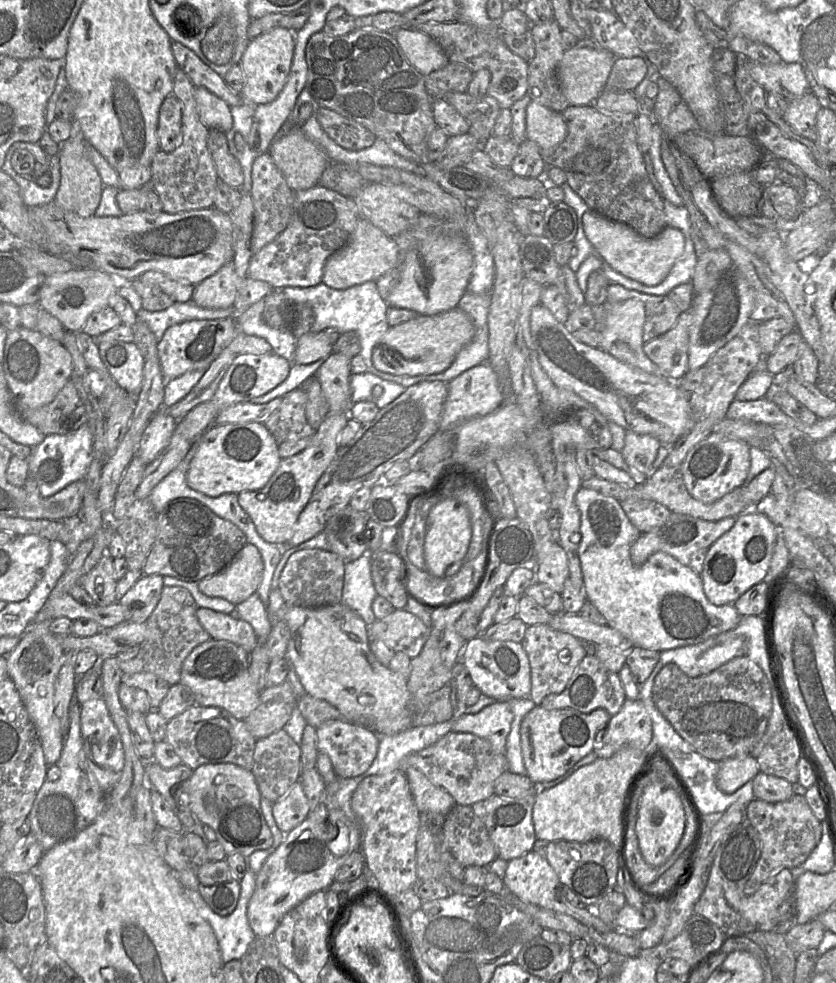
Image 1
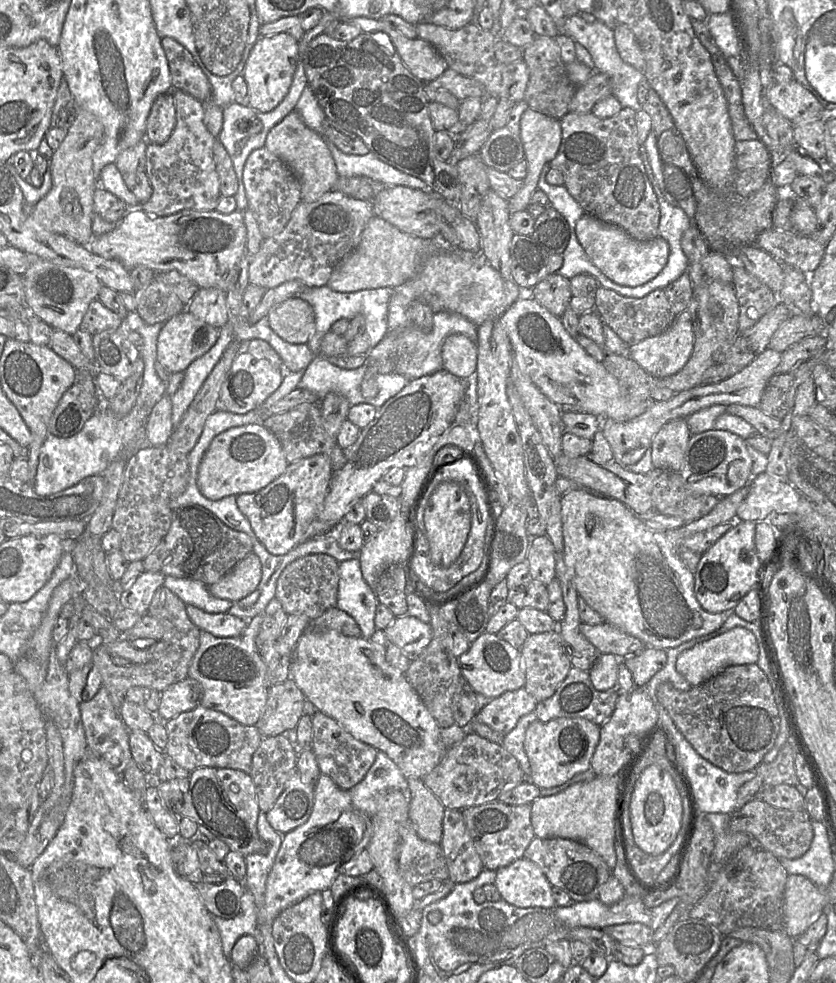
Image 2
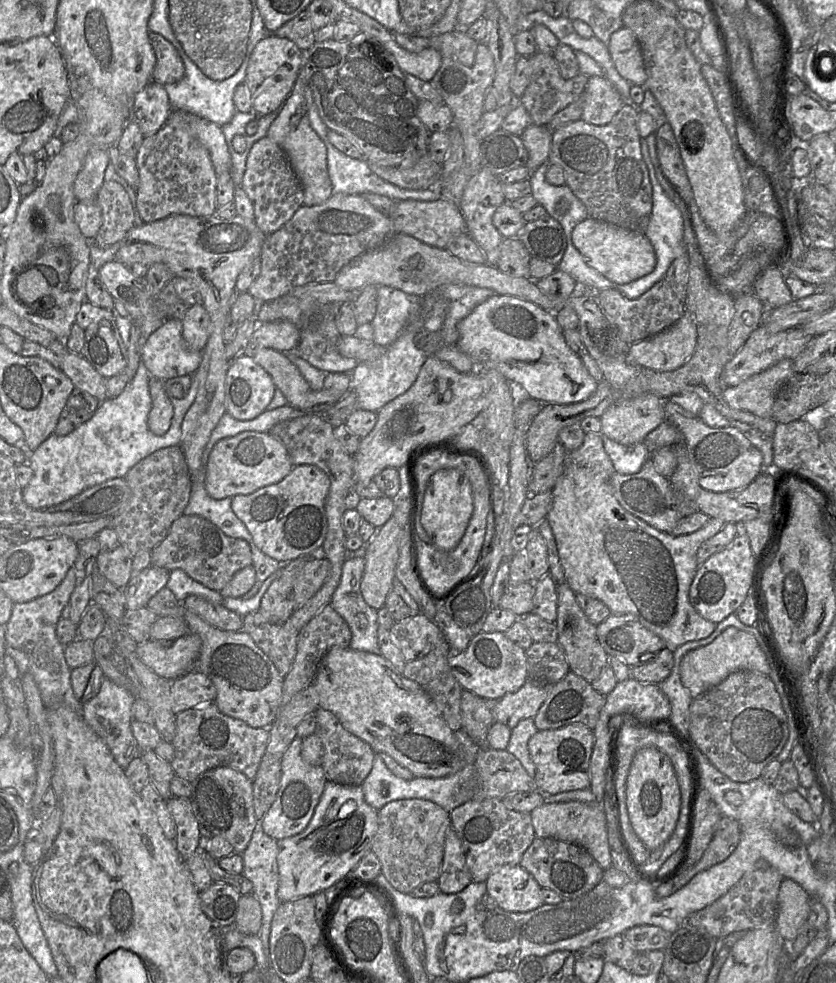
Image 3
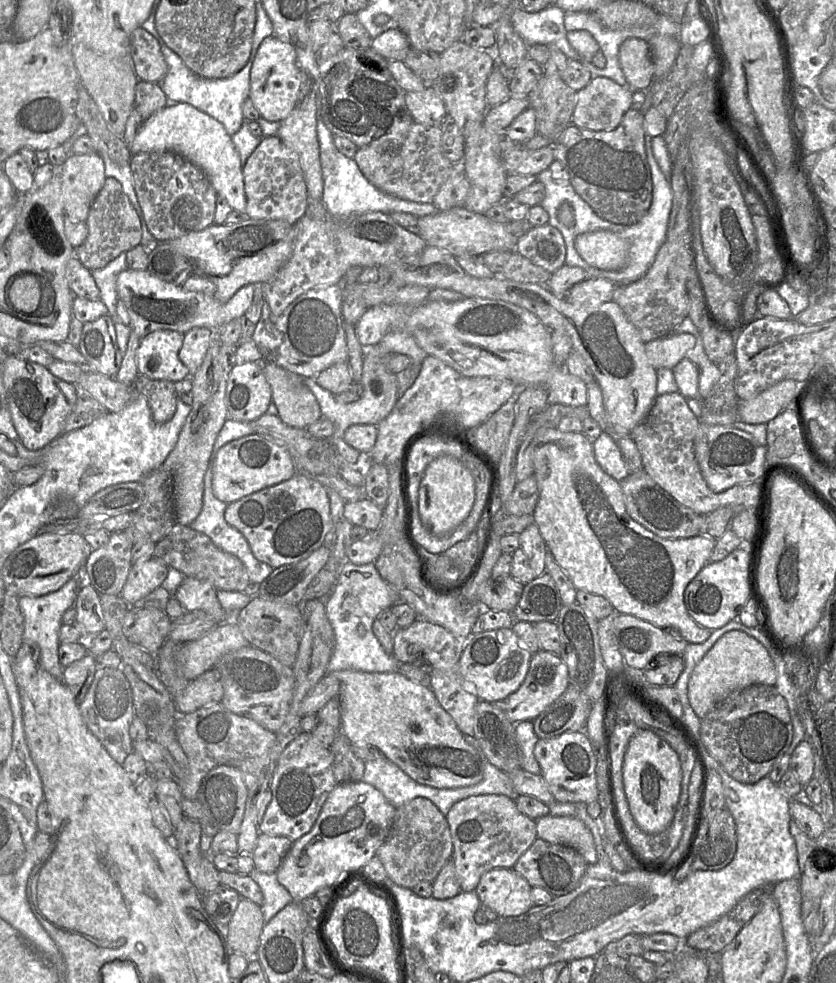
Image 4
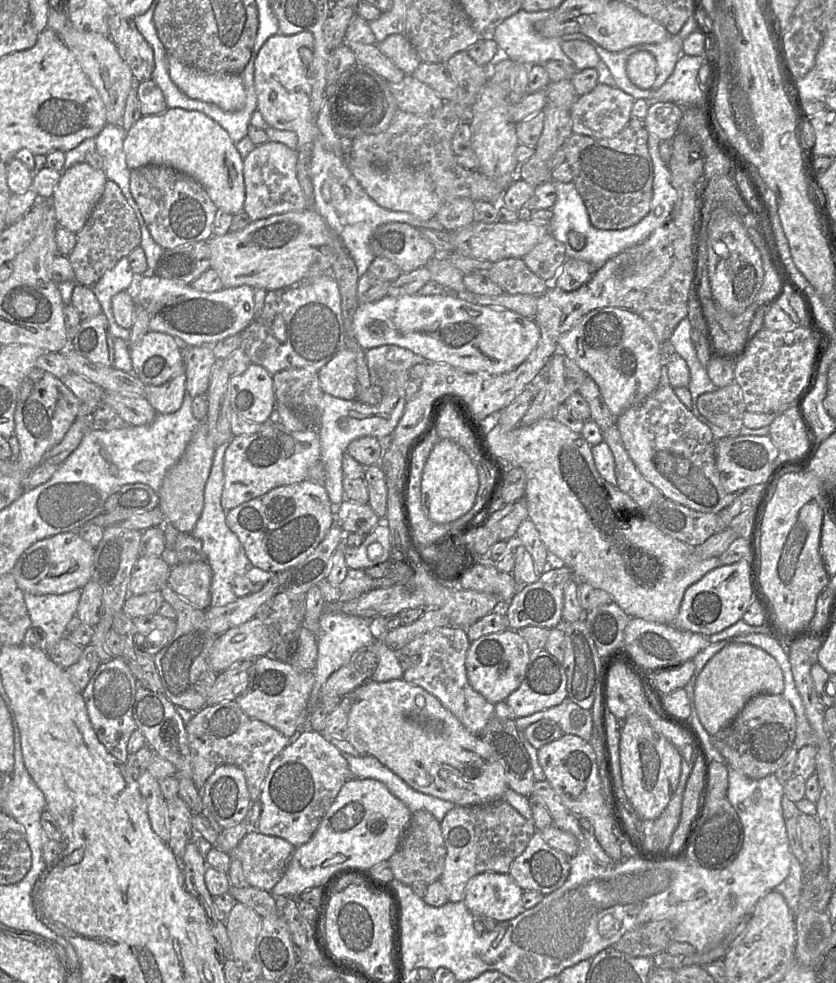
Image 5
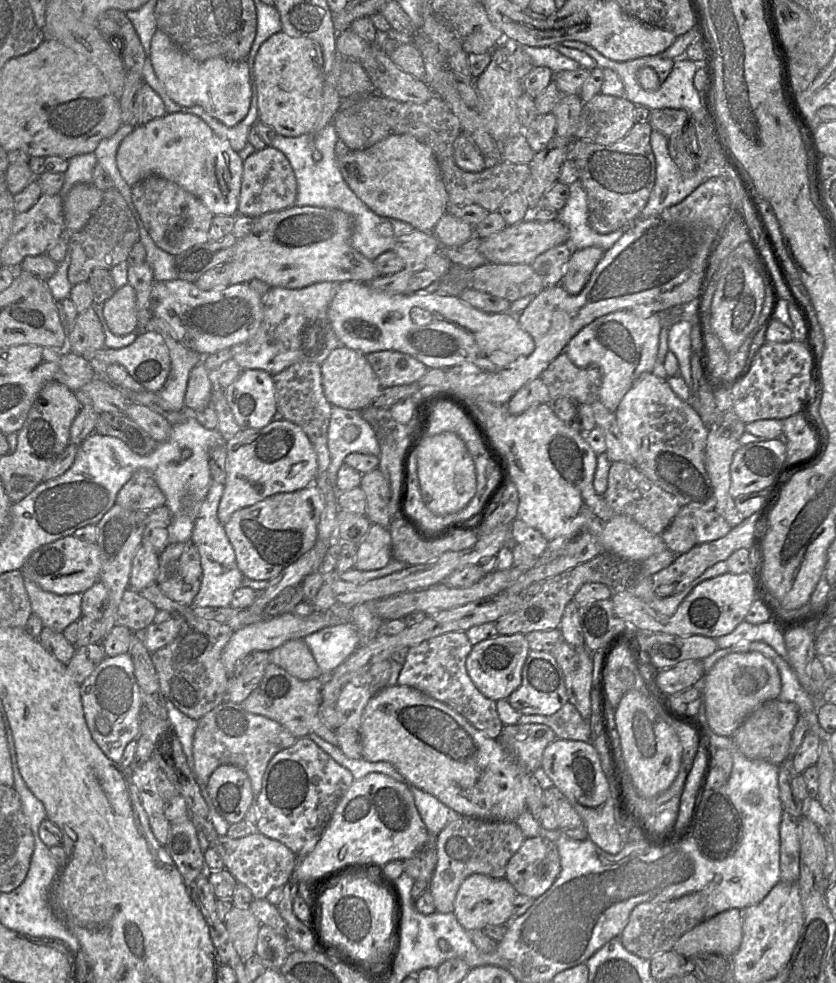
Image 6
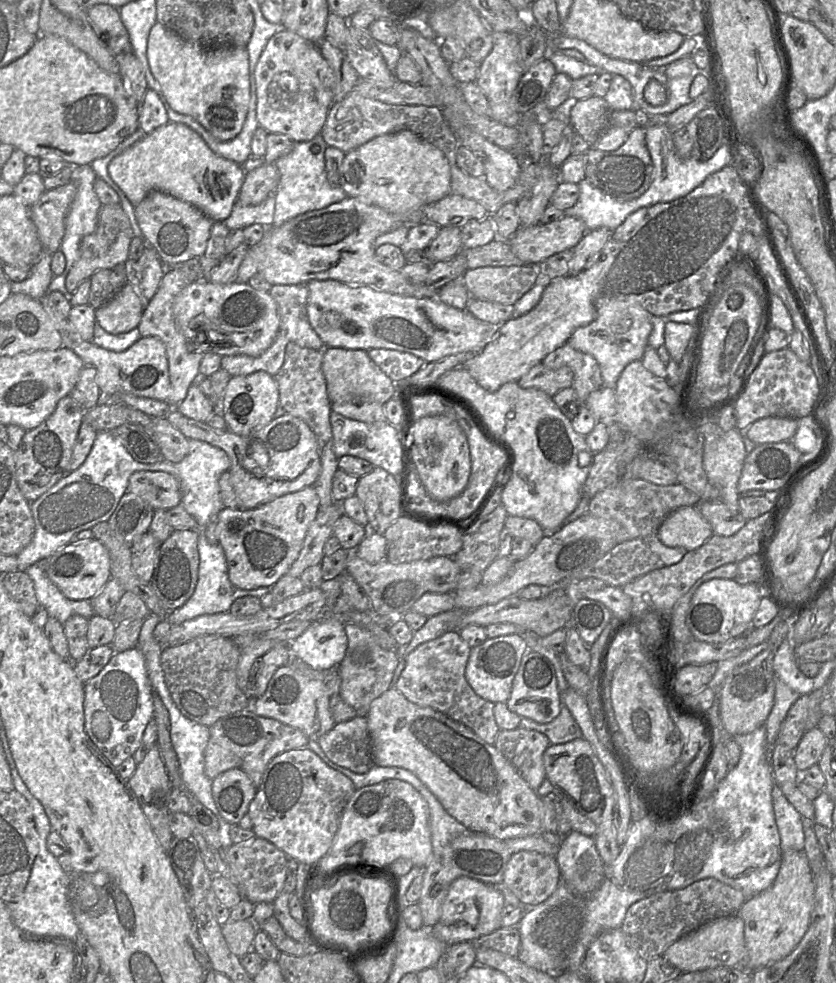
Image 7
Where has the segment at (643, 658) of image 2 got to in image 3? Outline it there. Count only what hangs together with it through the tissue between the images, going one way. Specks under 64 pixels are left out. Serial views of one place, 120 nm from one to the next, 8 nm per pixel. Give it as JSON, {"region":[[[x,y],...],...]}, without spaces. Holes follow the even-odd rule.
{"region":[[[665,647],[647,663],[630,667],[630,678],[641,683],[659,684],[666,679],[674,665],[674,649]]]}

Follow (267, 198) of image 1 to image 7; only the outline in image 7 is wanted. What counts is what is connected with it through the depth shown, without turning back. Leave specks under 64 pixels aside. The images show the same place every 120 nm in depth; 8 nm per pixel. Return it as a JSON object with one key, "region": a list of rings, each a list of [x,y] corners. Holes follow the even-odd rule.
{"region":[[[264,163],[250,171],[245,171],[237,202],[243,206],[255,206],[263,202],[274,191],[279,182],[275,163]]]}

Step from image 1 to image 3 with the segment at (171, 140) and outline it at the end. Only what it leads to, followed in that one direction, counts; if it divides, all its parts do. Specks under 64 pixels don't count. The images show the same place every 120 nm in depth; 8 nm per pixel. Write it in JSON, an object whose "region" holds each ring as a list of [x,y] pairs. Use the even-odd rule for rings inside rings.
{"region":[[[150,81],[135,95],[133,119],[144,137],[149,137],[166,124],[173,110],[164,85]]]}

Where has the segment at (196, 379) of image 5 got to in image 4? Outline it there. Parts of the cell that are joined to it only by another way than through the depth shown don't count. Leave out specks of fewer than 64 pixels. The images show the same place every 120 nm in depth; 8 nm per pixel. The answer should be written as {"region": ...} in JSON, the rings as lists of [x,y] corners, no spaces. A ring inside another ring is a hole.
{"region":[[[195,327],[184,334],[179,359],[188,368],[189,377],[201,366],[212,340],[212,331]]]}

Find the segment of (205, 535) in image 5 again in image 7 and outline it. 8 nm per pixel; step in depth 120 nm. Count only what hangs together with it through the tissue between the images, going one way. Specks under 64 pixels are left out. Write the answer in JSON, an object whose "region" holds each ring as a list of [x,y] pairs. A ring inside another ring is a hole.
{"region":[[[200,531],[198,536],[198,554],[198,580],[195,590],[183,606],[169,612],[165,617],[172,625],[179,625],[184,621],[196,618],[200,615],[227,612],[237,598],[245,596],[261,598],[271,591],[270,587],[260,587],[253,590],[244,590],[235,587],[228,577],[227,561],[222,547],[218,543],[211,544]]]}

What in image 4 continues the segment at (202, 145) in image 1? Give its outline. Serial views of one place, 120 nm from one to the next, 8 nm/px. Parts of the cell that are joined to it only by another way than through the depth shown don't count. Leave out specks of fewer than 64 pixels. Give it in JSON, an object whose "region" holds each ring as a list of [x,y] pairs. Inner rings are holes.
{"region":[[[140,152],[132,155],[130,169],[144,220],[156,241],[171,241],[214,223],[217,193],[206,174],[181,155]]]}

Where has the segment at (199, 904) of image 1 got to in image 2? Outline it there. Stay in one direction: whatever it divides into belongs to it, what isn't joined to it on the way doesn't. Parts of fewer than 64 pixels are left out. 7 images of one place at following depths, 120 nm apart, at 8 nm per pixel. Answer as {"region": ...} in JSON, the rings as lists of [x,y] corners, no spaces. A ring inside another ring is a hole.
{"region":[[[244,887],[241,907],[238,914],[231,919],[223,919],[211,915],[221,937],[224,955],[230,959],[235,942],[243,935],[252,936],[257,942],[259,953],[262,954],[263,940],[257,921],[257,908],[253,894]]]}

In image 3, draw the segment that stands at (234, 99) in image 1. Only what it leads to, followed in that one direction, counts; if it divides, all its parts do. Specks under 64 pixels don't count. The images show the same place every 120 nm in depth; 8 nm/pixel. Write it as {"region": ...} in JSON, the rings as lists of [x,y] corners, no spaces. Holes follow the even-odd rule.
{"region":[[[150,32],[149,40],[156,58],[152,81],[162,85],[180,81],[184,77],[185,68],[176,48],[157,33]]]}

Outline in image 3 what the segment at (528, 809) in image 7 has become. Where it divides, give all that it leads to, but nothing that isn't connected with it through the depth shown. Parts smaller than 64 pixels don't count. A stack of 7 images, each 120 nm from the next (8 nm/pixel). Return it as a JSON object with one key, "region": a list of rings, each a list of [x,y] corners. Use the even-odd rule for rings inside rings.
{"region":[[[334,647],[322,658],[313,685],[318,693],[319,708],[331,711],[347,731],[369,744],[375,753],[385,753],[392,757],[397,763],[411,771],[414,777],[442,778],[456,773],[462,767],[462,752],[459,744],[455,739],[454,732],[446,724],[435,702],[416,682],[404,677],[403,674],[381,654],[358,651],[350,647]]]}

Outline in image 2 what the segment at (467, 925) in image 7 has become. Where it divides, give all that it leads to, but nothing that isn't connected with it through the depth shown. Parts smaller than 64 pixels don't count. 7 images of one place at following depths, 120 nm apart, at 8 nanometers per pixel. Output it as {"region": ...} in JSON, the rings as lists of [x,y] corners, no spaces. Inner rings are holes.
{"region":[[[525,857],[496,870],[494,885],[503,900],[519,908],[557,906],[552,885],[539,866]]]}

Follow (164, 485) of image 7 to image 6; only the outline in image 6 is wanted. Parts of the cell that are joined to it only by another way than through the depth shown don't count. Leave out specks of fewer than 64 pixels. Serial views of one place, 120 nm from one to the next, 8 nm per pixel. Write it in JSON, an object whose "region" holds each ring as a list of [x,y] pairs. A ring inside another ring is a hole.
{"region":[[[148,469],[137,470],[116,496],[117,505],[132,511],[145,511],[165,505],[165,496]]]}

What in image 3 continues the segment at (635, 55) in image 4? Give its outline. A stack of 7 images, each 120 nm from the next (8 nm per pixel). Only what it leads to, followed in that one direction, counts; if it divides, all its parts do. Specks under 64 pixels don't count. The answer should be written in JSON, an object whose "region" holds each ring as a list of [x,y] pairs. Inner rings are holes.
{"region":[[[623,25],[611,34],[607,46],[618,73],[633,86],[644,86],[647,72],[634,33]]]}

